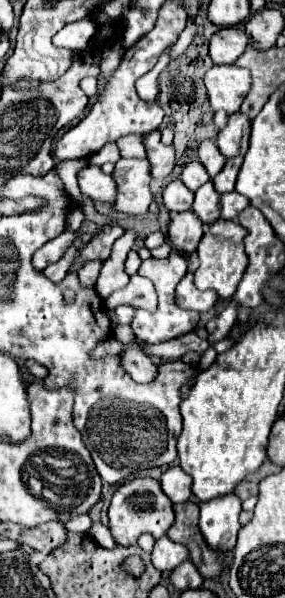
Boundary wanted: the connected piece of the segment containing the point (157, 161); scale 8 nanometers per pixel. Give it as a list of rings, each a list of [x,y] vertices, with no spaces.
[[[158,130],[146,134],[144,146],[146,146],[148,162],[152,166],[152,176],[154,178],[166,178],[174,170],[174,164],[176,164],[176,150],[174,150],[174,146],[172,144],[170,146],[162,144]]]

